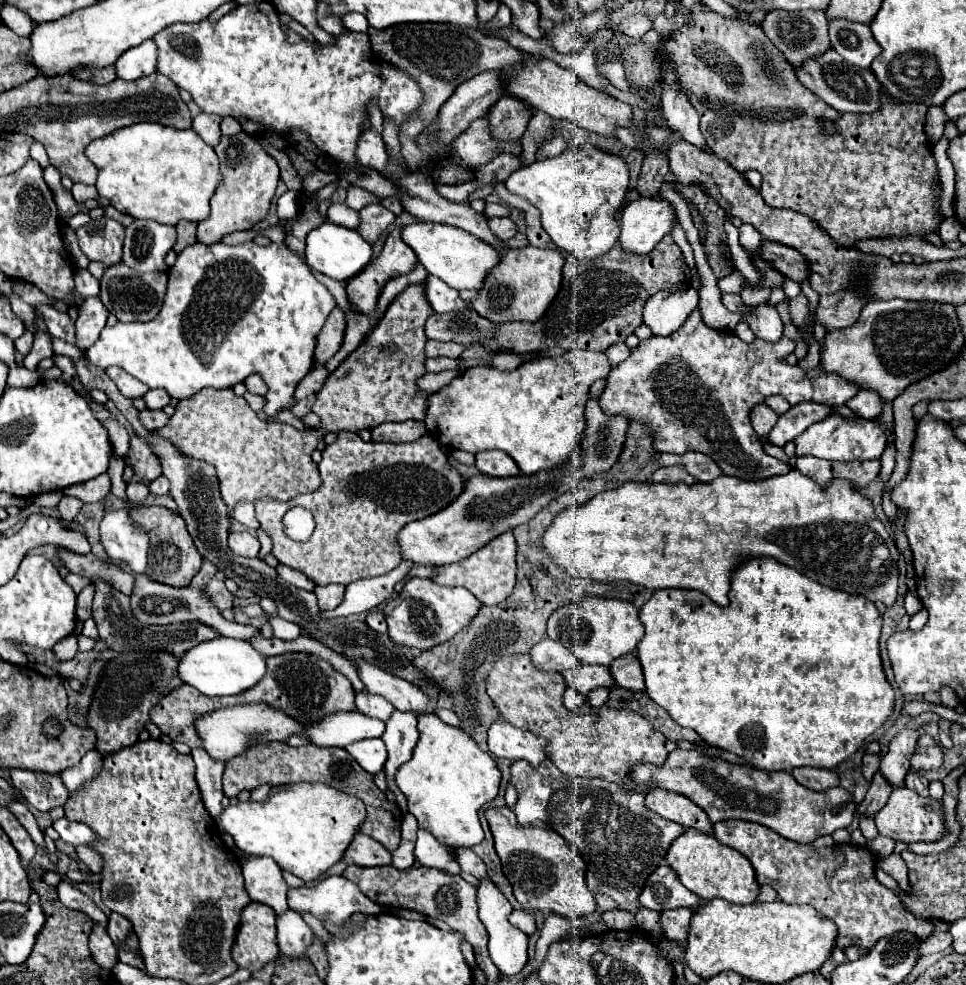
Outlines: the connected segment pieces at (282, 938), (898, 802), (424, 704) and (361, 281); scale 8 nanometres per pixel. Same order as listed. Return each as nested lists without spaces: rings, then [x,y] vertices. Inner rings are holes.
[[[288,910],[282,916],[278,916],[278,948],[280,954],[292,960],[302,960],[306,958],[308,948],[314,942],[314,932],[312,928],[304,922],[304,918]]]
[[[896,788],[890,794],[890,800],[886,802],[886,806],[874,816],[874,822],[882,836],[888,836],[896,842],[906,842],[906,844],[910,844],[910,842],[938,842],[948,832],[948,828],[944,826],[944,812],[940,810],[940,800],[934,800],[930,796],[922,798],[908,788]]]
[[[362,660],[356,662],[358,674],[362,682],[366,684],[366,690],[372,694],[384,694],[398,710],[402,712],[414,712],[414,714],[426,714],[430,698],[414,684],[396,678],[392,674],[386,674],[384,670],[366,664]]]
[[[392,230],[390,236],[384,242],[384,248],[380,252],[380,256],[376,260],[372,260],[358,276],[354,276],[352,280],[346,282],[346,292],[348,292],[348,300],[358,308],[358,312],[362,314],[376,314],[376,302],[378,296],[382,294],[382,288],[388,280],[402,276],[402,274],[410,274],[416,268],[416,254],[412,248],[404,246],[404,242],[400,240],[400,230]]]

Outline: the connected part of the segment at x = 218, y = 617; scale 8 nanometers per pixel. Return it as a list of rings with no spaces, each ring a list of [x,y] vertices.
[[[140,574],[136,576],[136,584],[134,584],[134,592],[130,596],[132,600],[132,616],[146,626],[166,626],[166,624],[174,624],[174,622],[202,622],[212,626],[214,630],[218,630],[222,636],[228,638],[240,638],[240,640],[252,640],[258,634],[258,628],[254,626],[242,626],[236,622],[228,622],[222,618],[222,614],[210,604],[210,600],[206,598],[206,594],[202,590],[196,588],[172,588],[154,580],[148,580],[148,576]]]

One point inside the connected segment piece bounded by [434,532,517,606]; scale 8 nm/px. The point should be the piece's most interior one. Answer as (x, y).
(490, 574)

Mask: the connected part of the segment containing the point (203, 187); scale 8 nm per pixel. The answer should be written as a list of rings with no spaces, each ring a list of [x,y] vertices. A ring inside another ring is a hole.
[[[144,122],[136,126],[120,128],[104,138],[98,138],[86,146],[86,156],[98,168],[96,190],[106,198],[118,212],[130,214],[132,218],[156,220],[160,224],[176,226],[180,220],[202,222],[210,214],[210,198],[224,180],[220,174],[220,162],[212,146],[208,146],[192,128],[178,130],[172,126],[162,126],[154,122]]]

